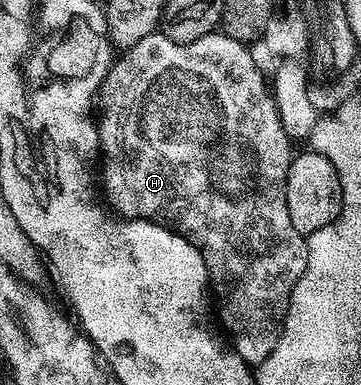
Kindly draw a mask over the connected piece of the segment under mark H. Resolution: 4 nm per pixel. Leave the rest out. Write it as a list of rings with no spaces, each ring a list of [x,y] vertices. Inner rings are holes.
[[[160,30],[155,31],[147,38],[135,42],[135,46],[124,49],[110,64],[109,73],[105,75],[99,89],[101,116],[99,112],[96,125],[99,145],[99,188],[103,193],[104,203],[121,218],[160,218],[162,221],[172,222],[176,231],[201,249],[209,271],[209,283],[215,297],[215,312],[219,317],[220,327],[222,324],[233,335],[232,347],[244,358],[245,363],[256,366],[269,357],[271,350],[275,350],[279,342],[293,288],[307,266],[309,245],[306,237],[302,236],[299,230],[295,230],[295,226],[291,226],[291,214],[287,214],[285,183],[291,159],[291,141],[281,125],[277,104],[272,98],[267,79],[261,73],[258,61],[253,61],[249,51],[246,45],[240,44],[238,40],[232,40],[220,30],[208,32],[203,38],[190,44],[176,44]]]

